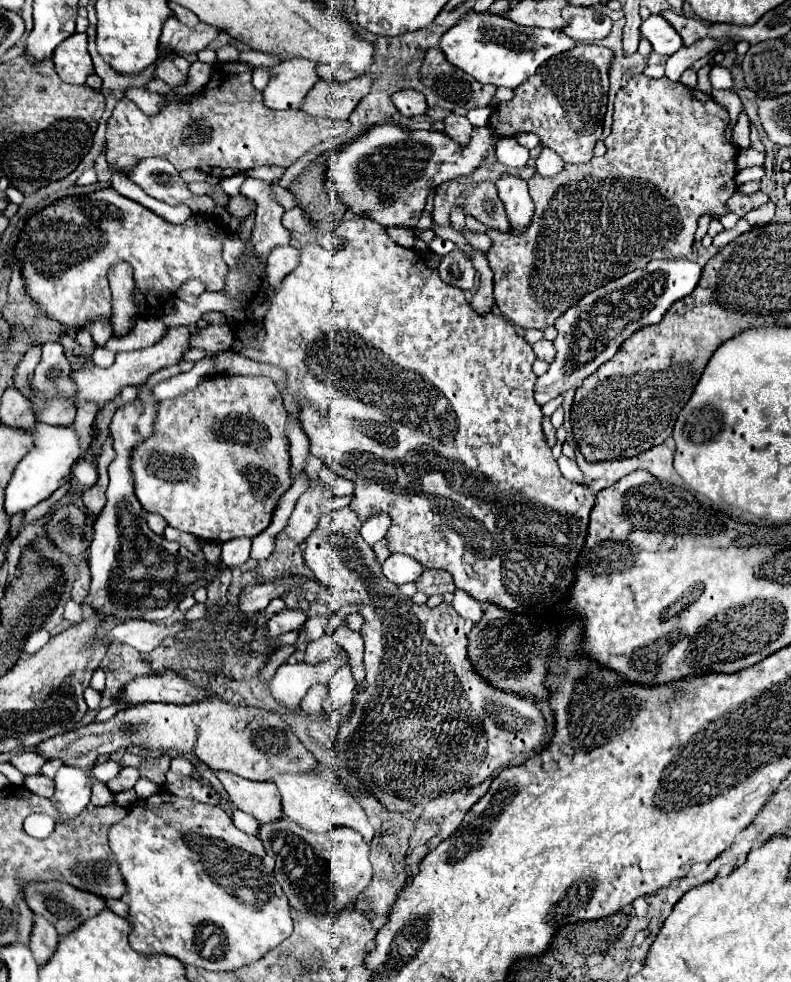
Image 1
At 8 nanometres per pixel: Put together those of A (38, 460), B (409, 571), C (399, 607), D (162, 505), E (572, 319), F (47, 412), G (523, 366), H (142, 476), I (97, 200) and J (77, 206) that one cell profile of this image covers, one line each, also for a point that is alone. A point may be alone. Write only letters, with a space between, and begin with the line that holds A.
A
B
C
D H
E
F
G
I J

